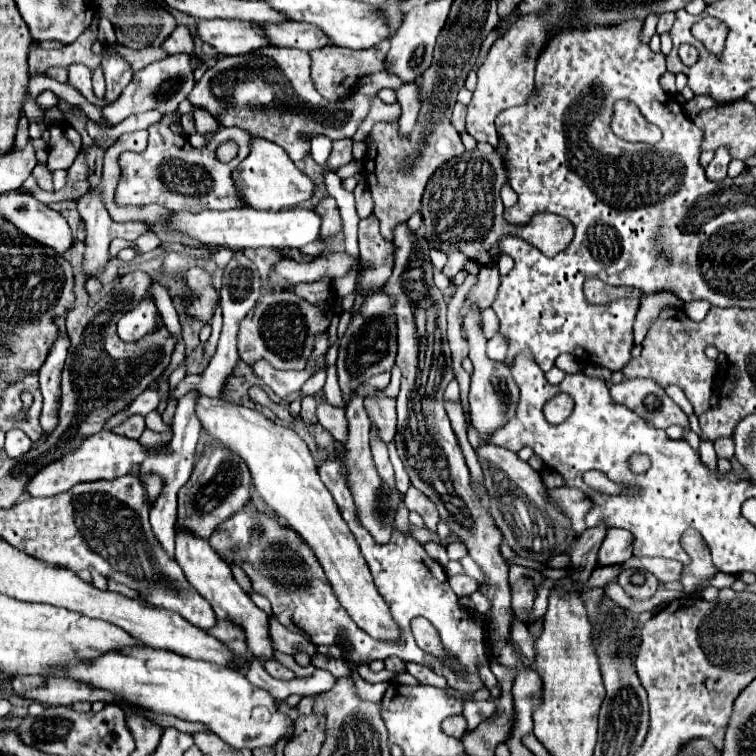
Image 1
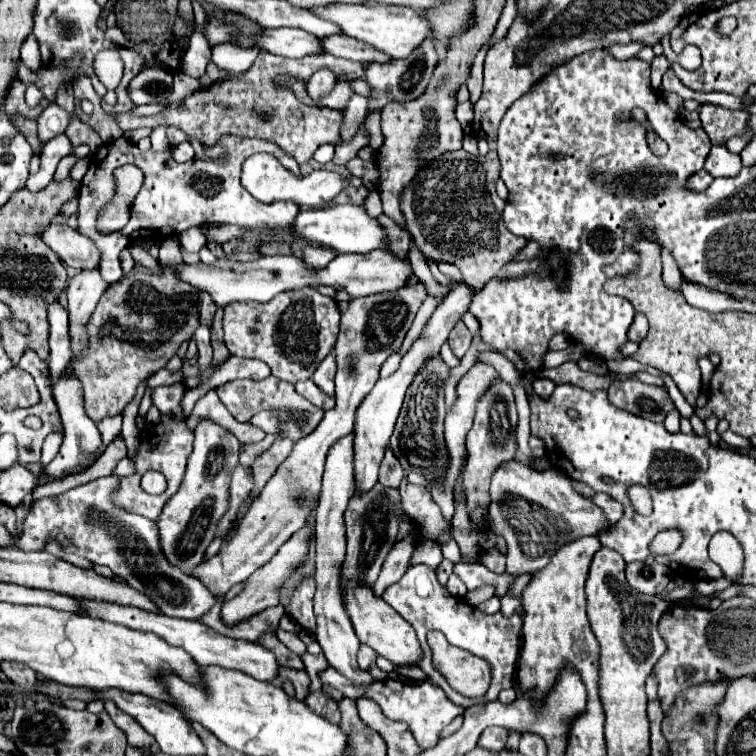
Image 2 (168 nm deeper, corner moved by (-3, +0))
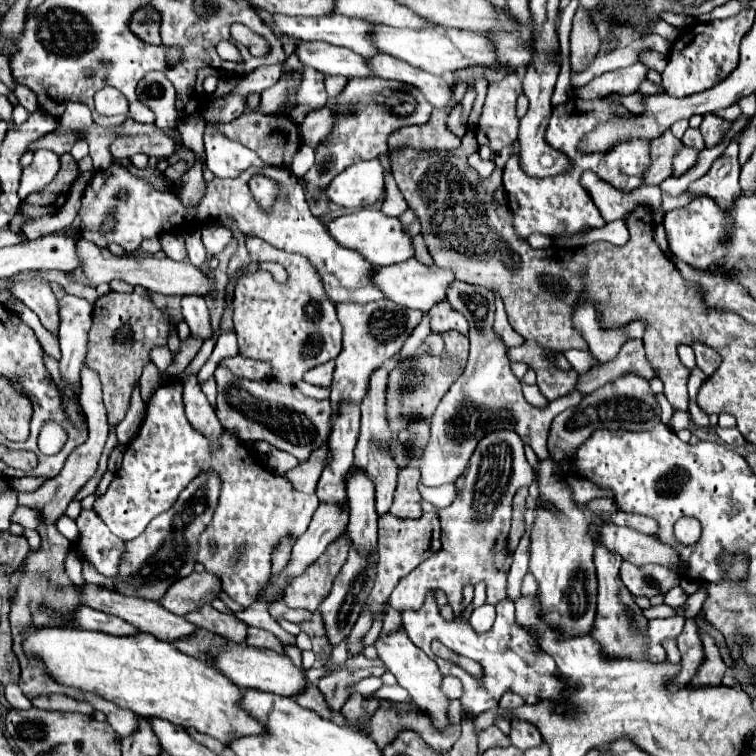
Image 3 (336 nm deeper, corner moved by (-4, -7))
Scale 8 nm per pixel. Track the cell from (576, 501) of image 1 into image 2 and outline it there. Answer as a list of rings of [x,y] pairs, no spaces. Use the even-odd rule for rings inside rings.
[[[594,494],[590,500],[604,512],[604,516],[610,524],[620,520],[620,516],[622,516],[622,504],[620,502],[616,502],[614,498],[610,498],[606,494]]]

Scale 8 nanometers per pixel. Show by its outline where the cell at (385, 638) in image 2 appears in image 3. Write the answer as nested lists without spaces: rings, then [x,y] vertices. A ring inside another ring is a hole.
[[[399,629],[399,631],[391,633],[391,635],[379,637],[377,643],[375,643],[375,647],[377,647],[377,653],[379,653],[381,661],[385,663],[387,671],[391,671],[397,677],[397,683],[403,689],[407,689],[407,693],[409,693],[411,701],[417,705],[417,709],[431,719],[433,729],[439,731],[439,733],[445,731],[445,729],[449,729],[451,727],[451,721],[449,721],[449,715],[447,715],[449,713],[449,699],[439,689],[443,675],[439,673],[439,669],[435,667],[435,663],[423,651],[419,651],[419,647],[415,647],[407,639],[407,635],[405,635],[403,629]]]

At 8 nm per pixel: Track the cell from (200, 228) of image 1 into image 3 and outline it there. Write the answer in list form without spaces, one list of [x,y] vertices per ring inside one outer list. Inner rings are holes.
[[[359,209],[351,215],[343,215],[335,221],[331,221],[327,227],[331,229],[331,235],[337,239],[337,243],[363,253],[365,259],[369,259],[377,267],[395,265],[395,263],[415,257],[413,239],[405,231],[403,223],[397,217],[389,217],[377,209]]]

